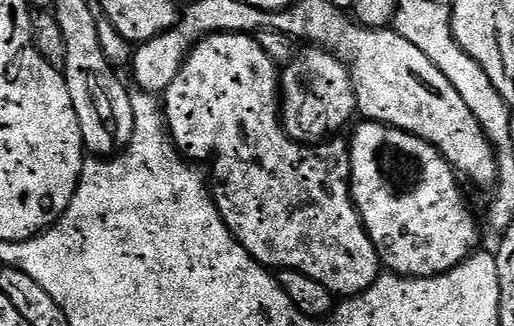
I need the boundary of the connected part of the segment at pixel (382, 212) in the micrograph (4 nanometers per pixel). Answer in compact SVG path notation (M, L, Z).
M378 120L362 123L356 123L355 133L349 136L351 201L359 212L367 237L375 247L380 265L388 273L408 278L439 276L453 271L481 244L479 224L459 193L460 177L456 169L431 141L414 136L406 127L380 124Z

